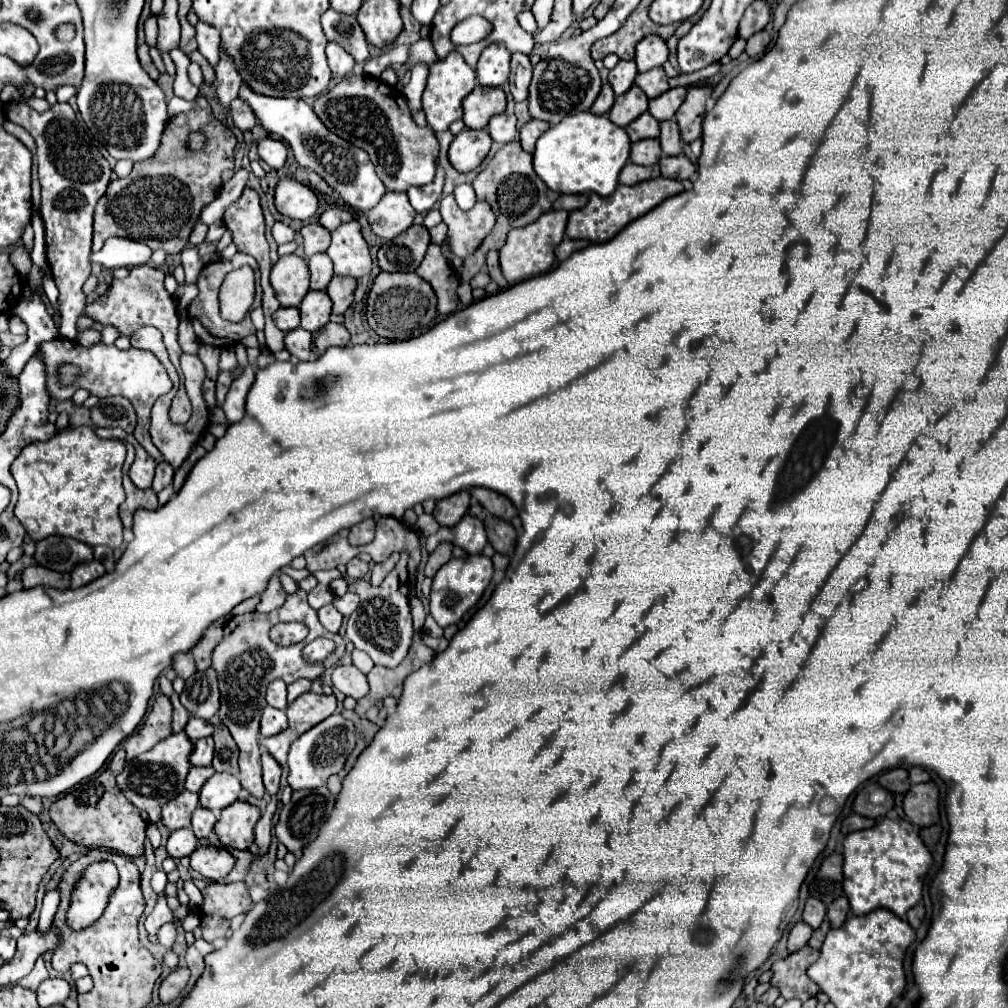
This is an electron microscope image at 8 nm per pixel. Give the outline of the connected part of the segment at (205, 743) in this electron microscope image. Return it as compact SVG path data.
M201 738L195 742L193 754L191 754L191 764L193 766L209 766L213 760L213 738Z

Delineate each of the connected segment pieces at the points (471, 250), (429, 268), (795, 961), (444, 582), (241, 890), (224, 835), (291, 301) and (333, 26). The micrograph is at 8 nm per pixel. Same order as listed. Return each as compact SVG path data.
M445 196L441 200L439 212L443 216L443 222L449 226L447 240L449 240L451 252L463 260L475 254L483 238L493 230L495 218L497 218L489 202L481 200L471 210L465 212L457 206L453 196Z
M431 244L423 262L417 268L417 274L431 284L437 296L437 312L441 316L449 316L457 310L459 298L455 294L459 286L457 272L447 264L447 260L441 254L441 246Z
M811 946L801 948L799 952L789 954L783 960L777 960L773 964L773 978L771 986L779 988L783 998L799 998L809 1000L819 994L819 986L807 976L807 968L819 958L819 950L813 950Z
M467 554L463 558L451 558L447 564L443 564L435 578L433 578L433 588L431 588L431 602L429 602L429 612L435 618L435 622L445 628L449 624L455 624L463 618L463 614L477 604L485 588L489 586L493 578L493 562L485 554Z
M243 882L209 884L203 890L203 904L201 904L203 938L211 942L217 936L227 936L231 918L241 914L249 904L251 898Z
M233 802L231 806L221 810L221 818L215 824L215 834L219 836L219 842L225 848L235 848L235 850L247 850L255 836L253 828L259 820L259 808L249 804L249 802Z
M295 254L279 258L271 268L271 286L281 306L299 306L309 292L307 262Z
M321 16L321 26L327 40L341 44L355 62L365 62L369 58L369 46L355 16Z

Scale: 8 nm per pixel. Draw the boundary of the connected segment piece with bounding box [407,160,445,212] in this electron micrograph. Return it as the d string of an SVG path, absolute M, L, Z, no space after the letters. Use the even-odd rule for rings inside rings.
M435 160L435 168L437 168L437 172L435 172L435 180L431 184L407 190L409 202L417 212L429 212L435 206L435 202L441 198L443 182L445 182L445 170L439 164L439 160Z

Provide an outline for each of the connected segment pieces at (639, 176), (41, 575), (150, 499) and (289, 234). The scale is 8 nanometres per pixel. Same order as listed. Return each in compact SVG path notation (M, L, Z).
M627 162L619 174L619 182L621 184L637 184L637 182L643 182L643 180L649 180L653 178L653 168L649 166L637 166L633 162Z
M29 566L21 574L23 588L35 588L35 586L53 586L53 588L69 588L69 574L53 572L43 566Z
M125 468L125 476L123 476L123 488L125 488L125 494L127 494L127 500L121 504L119 508L119 516L123 520L123 526L125 528L131 528L131 522L133 522L133 512L137 508L157 508L157 494L147 488L147 490L139 490L135 488L135 484L129 480L127 476L127 468Z
M275 222L273 224L273 238L277 244L285 244L285 242L291 242L295 238L295 230L283 222Z

